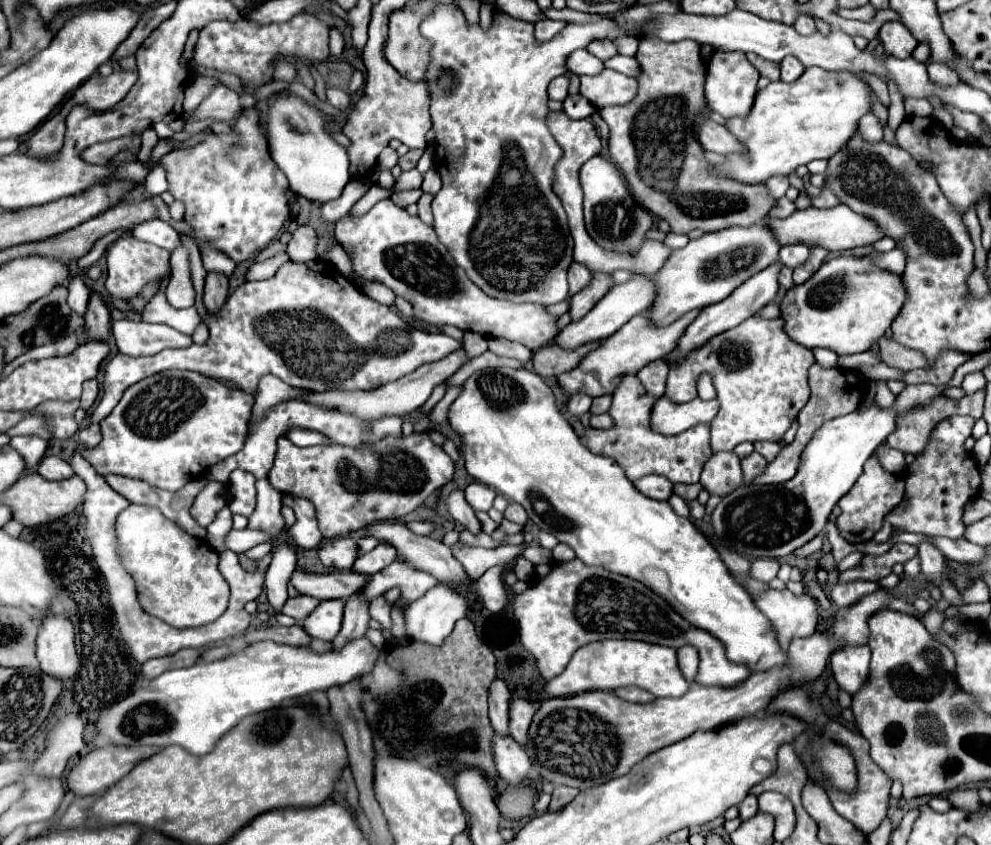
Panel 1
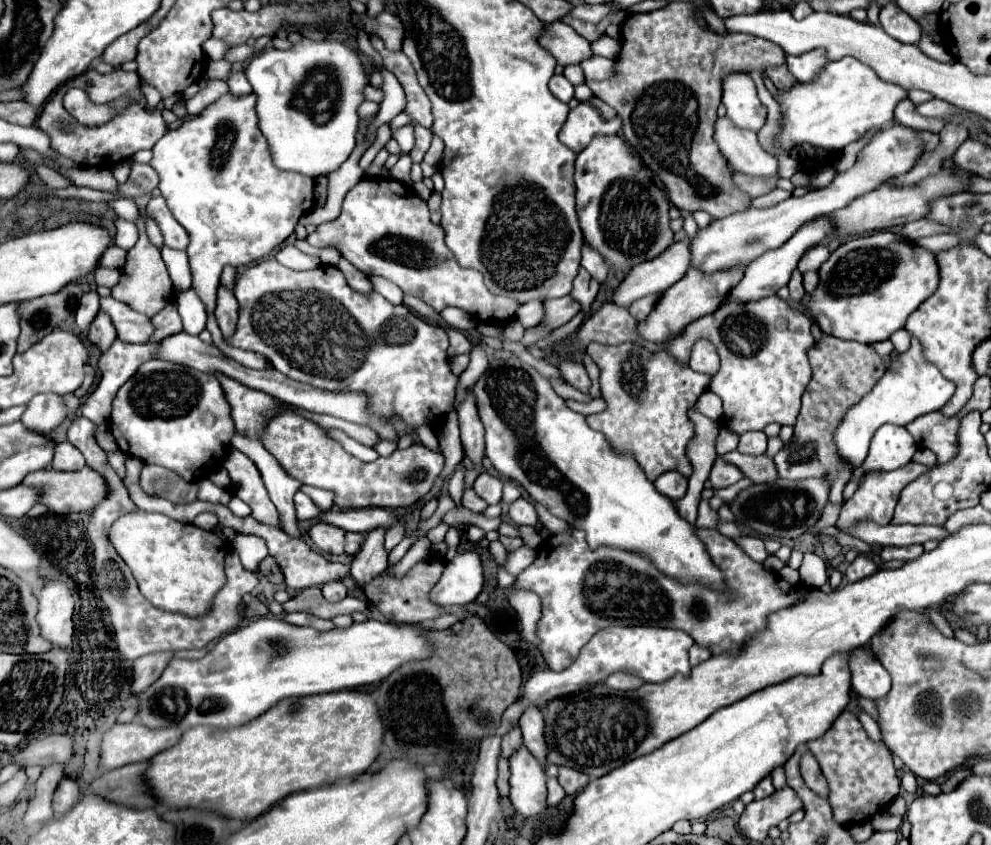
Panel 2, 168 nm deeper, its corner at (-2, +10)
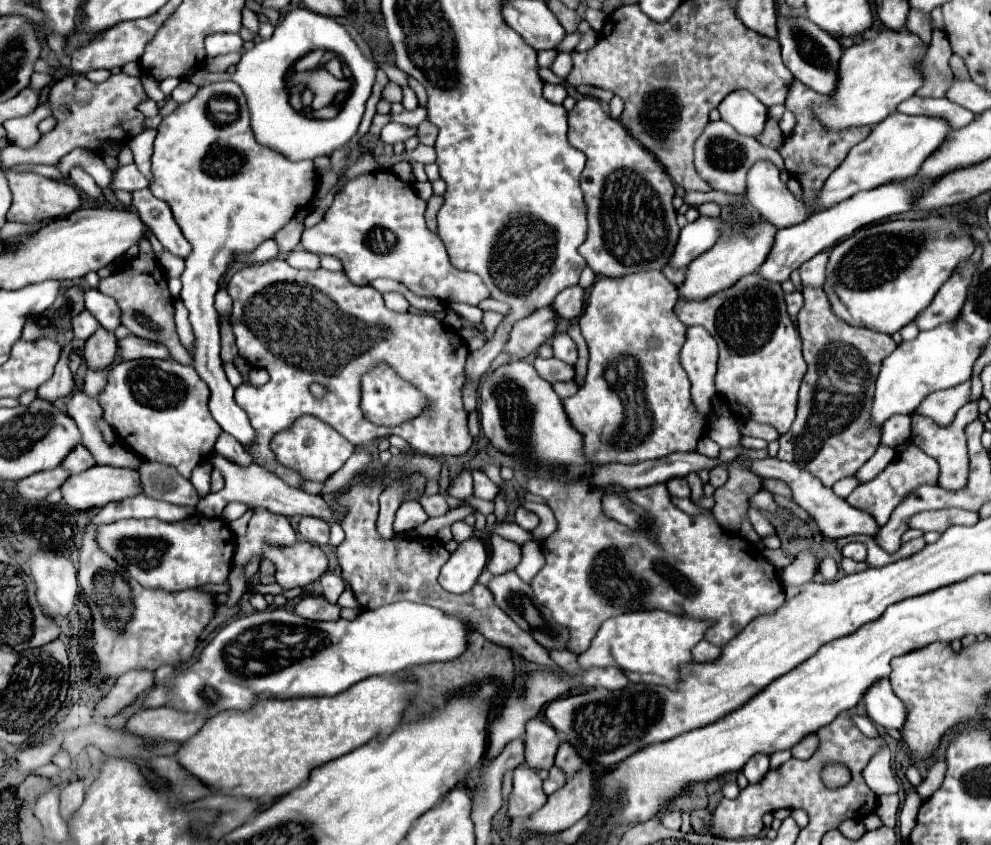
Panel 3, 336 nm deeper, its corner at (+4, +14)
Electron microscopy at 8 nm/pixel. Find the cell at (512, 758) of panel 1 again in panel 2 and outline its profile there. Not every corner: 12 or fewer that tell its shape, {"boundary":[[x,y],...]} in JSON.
{"boundary":[[521,744],[509,758],[509,800],[521,816],[541,814],[547,776]]}

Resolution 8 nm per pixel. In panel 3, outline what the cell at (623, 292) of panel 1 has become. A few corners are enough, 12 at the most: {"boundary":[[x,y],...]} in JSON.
{"boundary":[[699,216],[681,230],[669,266],[683,268],[713,248],[721,216]]}

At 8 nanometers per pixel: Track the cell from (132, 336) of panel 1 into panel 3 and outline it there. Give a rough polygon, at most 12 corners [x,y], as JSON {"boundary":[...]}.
{"boundary":[[97,289],[84,292],[84,305],[105,330],[119,326],[119,306]]}

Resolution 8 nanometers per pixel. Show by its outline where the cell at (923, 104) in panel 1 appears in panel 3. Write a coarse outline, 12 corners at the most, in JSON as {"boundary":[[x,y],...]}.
{"boundary":[[932,32],[917,96],[945,98],[953,72],[946,35]]}

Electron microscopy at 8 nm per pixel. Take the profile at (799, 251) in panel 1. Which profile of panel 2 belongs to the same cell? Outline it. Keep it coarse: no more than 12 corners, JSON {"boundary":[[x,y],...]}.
{"boundary":[[809,248],[799,260],[799,270],[819,270],[829,250]]}

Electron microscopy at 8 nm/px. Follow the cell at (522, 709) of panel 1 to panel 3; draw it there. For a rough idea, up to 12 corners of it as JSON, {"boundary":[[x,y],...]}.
{"boundary":[[543,720],[527,722],[525,764],[553,766],[559,738]]}

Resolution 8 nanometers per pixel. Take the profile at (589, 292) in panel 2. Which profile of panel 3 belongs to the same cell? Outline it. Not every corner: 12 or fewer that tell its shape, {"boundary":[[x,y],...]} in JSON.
{"boundary":[[569,286],[555,296],[551,308],[561,318],[583,312],[585,292]]}

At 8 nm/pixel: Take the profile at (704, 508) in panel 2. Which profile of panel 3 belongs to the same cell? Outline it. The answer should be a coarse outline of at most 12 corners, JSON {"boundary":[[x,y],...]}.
{"boundary":[[697,472],[687,476],[691,500],[703,498],[703,482]]}

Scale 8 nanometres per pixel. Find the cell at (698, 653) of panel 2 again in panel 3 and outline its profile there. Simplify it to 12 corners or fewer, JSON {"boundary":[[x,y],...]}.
{"boundary":[[701,640],[693,648],[697,662],[713,662],[721,656],[721,648]]}

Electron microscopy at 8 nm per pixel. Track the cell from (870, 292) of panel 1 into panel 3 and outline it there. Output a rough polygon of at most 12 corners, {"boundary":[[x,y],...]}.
{"boundary":[[953,214],[837,244],[825,294],[895,334],[975,250]]}

